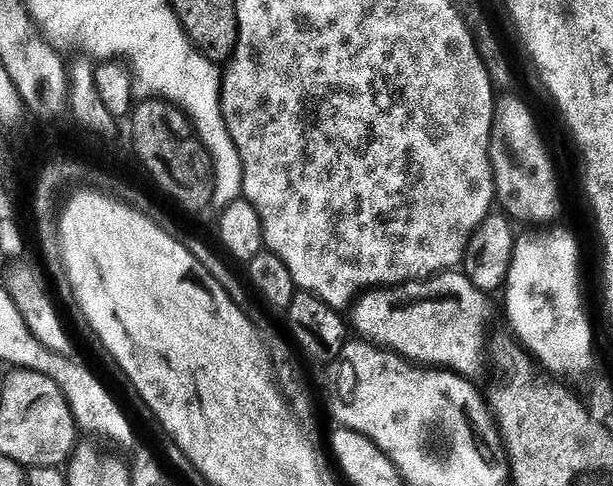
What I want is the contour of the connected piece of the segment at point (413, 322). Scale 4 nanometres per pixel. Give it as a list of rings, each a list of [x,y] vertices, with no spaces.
[[[466,274],[450,276],[447,291],[408,307],[394,307],[387,299],[366,294],[354,304],[355,327],[364,340],[402,355],[415,365],[430,365],[435,369],[450,369],[464,377],[484,370],[483,346],[487,343],[487,322],[491,319],[488,292],[478,291]]]

